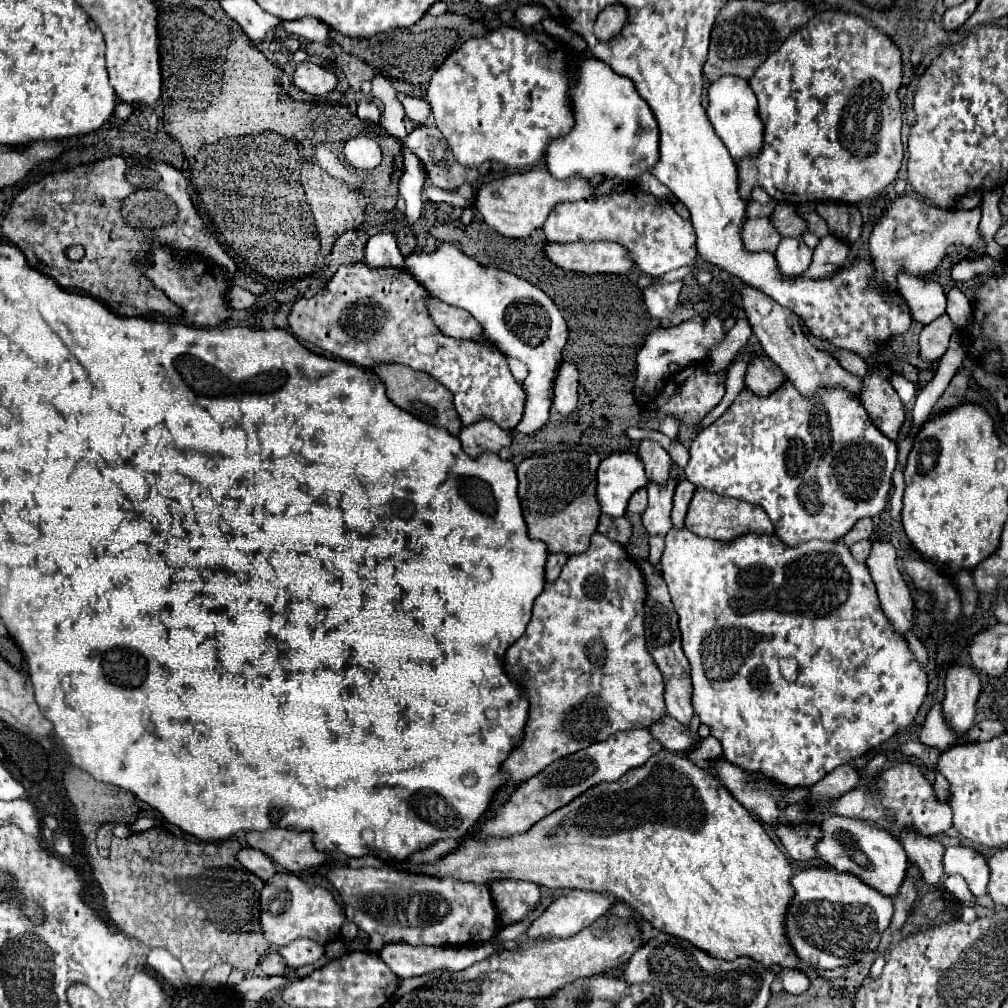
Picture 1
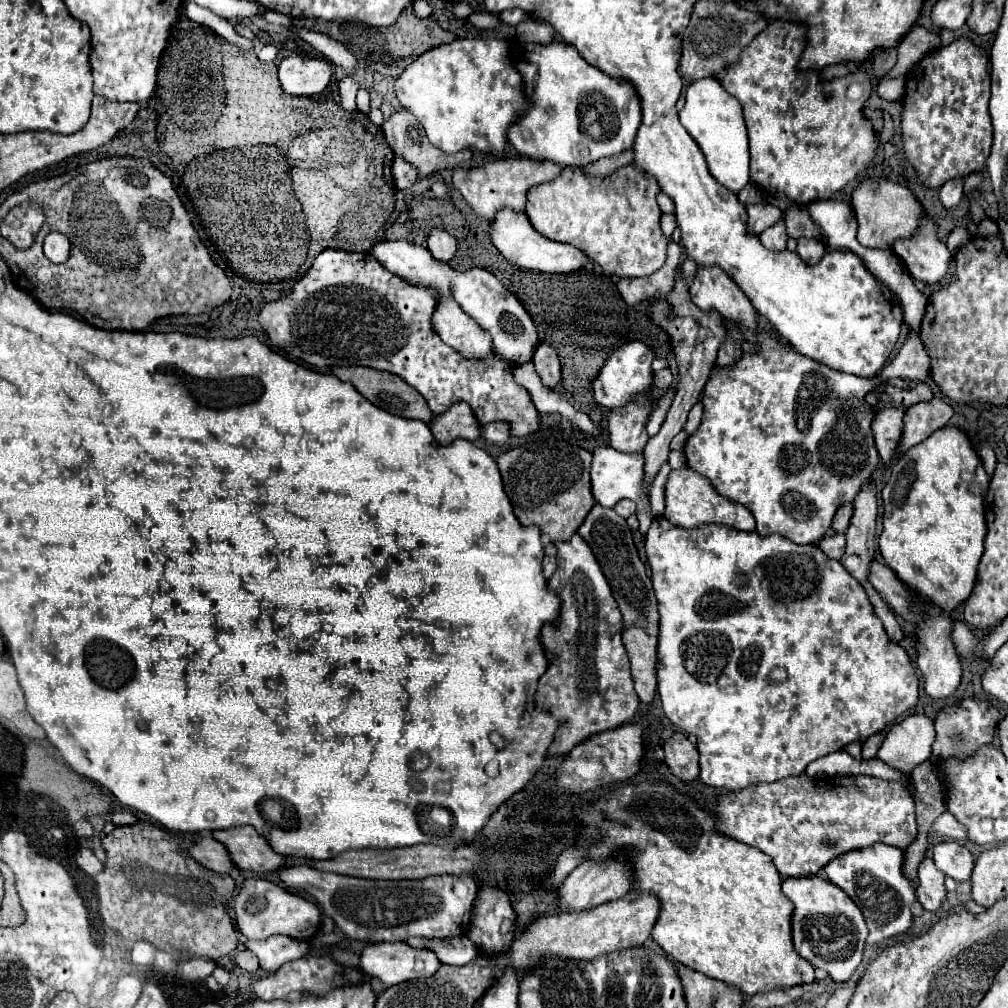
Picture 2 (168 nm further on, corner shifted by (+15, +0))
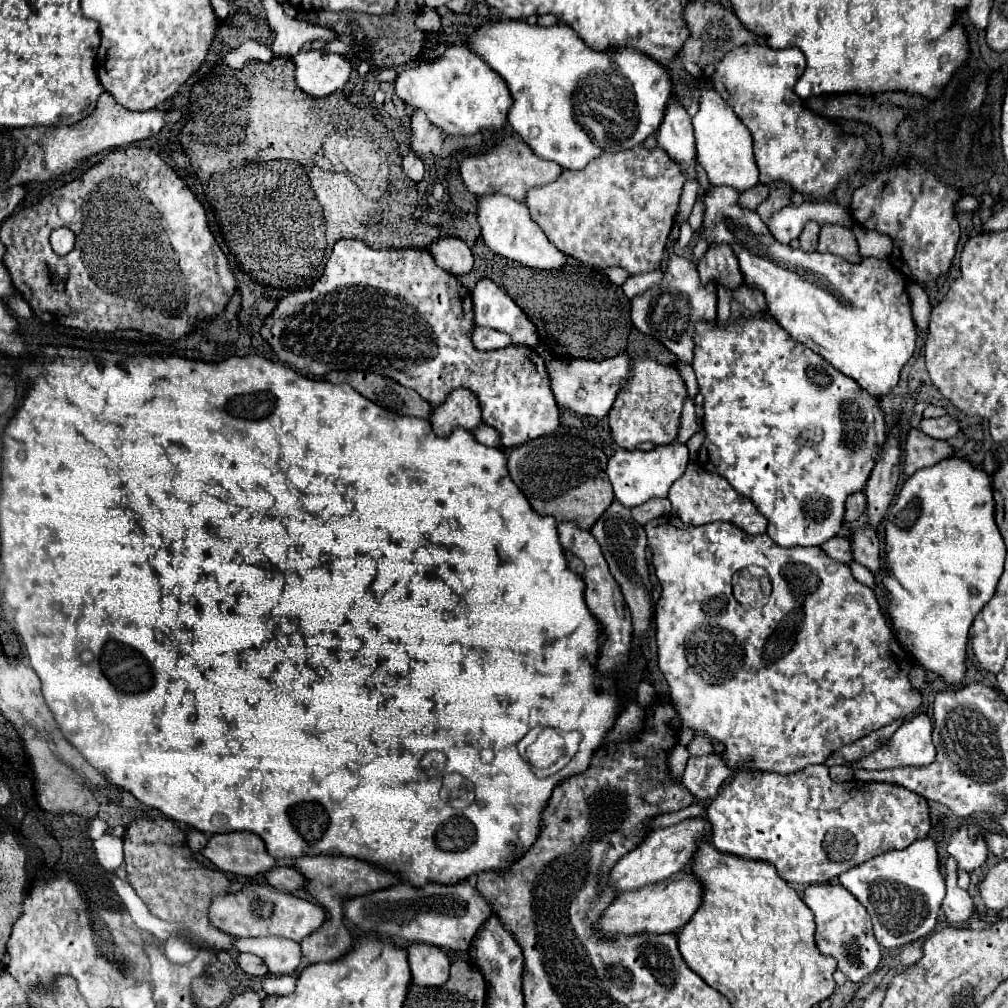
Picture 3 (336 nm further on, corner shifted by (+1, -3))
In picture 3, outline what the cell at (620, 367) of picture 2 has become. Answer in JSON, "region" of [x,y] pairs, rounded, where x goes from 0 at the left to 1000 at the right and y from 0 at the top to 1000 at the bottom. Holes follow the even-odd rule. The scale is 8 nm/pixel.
{"region":[[[613,351],[609,355],[589,359],[589,357],[563,357],[563,355],[550,355],[542,361],[546,373],[546,385],[556,405],[563,405],[573,413],[589,413],[599,415],[607,407],[613,389],[625,377],[627,357],[623,351]]]}

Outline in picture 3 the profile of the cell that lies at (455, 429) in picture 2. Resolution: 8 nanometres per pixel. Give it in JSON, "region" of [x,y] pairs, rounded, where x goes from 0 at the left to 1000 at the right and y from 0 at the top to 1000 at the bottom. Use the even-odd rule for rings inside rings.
{"region":[[[466,387],[446,389],[442,399],[431,405],[427,421],[435,433],[444,433],[450,425],[462,425],[464,429],[470,429],[478,421],[474,395]]]}

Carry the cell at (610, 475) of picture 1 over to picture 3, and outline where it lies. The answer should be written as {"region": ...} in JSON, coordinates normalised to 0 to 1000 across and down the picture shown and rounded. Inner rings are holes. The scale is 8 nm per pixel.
{"region":[[[659,440],[659,442],[651,442],[645,448],[611,446],[609,452],[603,456],[601,468],[609,482],[611,496],[621,504],[629,504],[647,494],[661,494],[663,484],[667,482],[669,476],[673,476],[679,470],[683,458],[684,446],[681,440]]]}

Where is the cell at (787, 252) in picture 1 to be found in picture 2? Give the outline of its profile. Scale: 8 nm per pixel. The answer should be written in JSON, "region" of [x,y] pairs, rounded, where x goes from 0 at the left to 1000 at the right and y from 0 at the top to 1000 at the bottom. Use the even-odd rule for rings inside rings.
{"region":[[[774,217],[774,221],[768,221],[766,225],[758,227],[752,235],[754,235],[756,243],[762,245],[762,247],[766,247],[766,249],[776,249],[776,247],[780,247],[780,237],[782,237],[782,233],[780,233],[780,225],[778,225],[778,217]]]}

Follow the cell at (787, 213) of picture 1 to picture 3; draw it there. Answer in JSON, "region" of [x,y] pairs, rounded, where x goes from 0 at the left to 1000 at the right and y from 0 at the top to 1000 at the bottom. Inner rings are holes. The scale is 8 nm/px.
{"region":[[[815,222],[813,224],[813,242],[812,250],[823,250],[839,256],[841,260],[853,260],[849,236],[843,226],[831,222]]]}

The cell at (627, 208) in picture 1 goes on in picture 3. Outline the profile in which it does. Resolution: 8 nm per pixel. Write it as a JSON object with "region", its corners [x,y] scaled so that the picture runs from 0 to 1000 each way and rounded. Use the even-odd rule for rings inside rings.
{"region":[[[629,145],[617,153],[591,157],[577,169],[560,169],[552,181],[526,188],[522,202],[528,216],[542,230],[546,240],[563,254],[585,264],[615,264],[623,272],[635,272],[653,268],[659,260],[661,240],[669,222],[679,179],[681,177],[677,177],[673,165],[661,157],[659,149],[641,149],[639,145]]]}

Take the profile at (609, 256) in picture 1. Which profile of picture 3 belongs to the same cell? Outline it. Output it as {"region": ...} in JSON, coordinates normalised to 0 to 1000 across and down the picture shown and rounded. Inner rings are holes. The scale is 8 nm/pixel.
{"region":[[[498,192],[474,196],[474,220],[478,226],[478,236],[488,250],[512,258],[524,266],[548,268],[560,264],[563,258],[563,252],[548,244],[534,220],[530,220],[530,216],[526,214],[524,204],[518,200],[510,200],[508,196],[502,196]]]}

